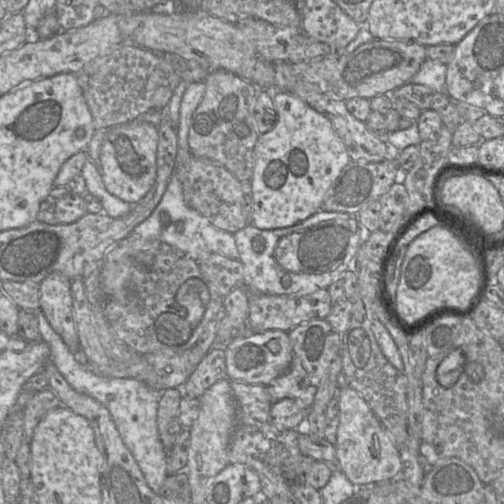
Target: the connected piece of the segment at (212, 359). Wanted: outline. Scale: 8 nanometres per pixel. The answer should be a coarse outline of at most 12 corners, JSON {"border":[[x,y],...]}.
{"border":[[211,348],[185,384],[182,396],[200,398],[226,378],[226,351]]}

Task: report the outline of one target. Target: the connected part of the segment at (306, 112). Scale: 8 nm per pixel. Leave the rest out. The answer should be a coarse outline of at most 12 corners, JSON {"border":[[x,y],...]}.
{"border":[[265,91],[254,147],[252,225],[321,210],[351,159],[327,117]]}

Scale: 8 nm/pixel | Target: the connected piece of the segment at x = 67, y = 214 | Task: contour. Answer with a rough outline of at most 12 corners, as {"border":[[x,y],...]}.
{"border":[[54,187],[40,204],[37,220],[76,222],[87,213],[83,196]]}

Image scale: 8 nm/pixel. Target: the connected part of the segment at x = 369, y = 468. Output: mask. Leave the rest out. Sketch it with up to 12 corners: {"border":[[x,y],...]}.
{"border":[[340,388],[334,444],[356,486],[398,478],[399,449],[353,388]]}

